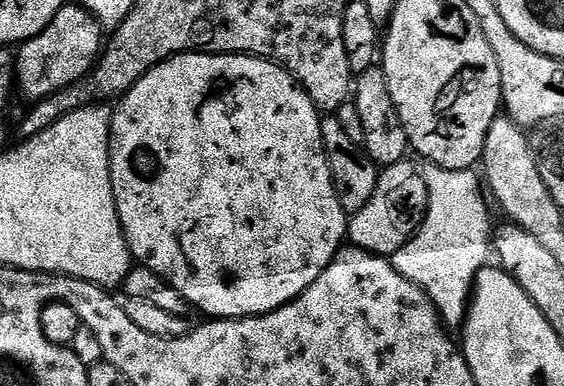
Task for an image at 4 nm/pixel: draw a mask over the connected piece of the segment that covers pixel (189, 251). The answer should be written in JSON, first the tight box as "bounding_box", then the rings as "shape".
{"bounding_box":[110,53,348,319],"shape":[[[209,53],[174,55],[160,65],[156,65],[148,73],[144,73],[144,77],[140,77],[140,81],[136,81],[136,85],[132,85],[132,89],[126,92],[121,99],[117,100],[116,106],[112,111],[110,121],[110,176],[112,177],[112,189],[116,197],[116,209],[120,217],[120,225],[122,226],[124,237],[130,246],[131,256],[141,266],[152,269],[152,273],[164,277],[164,281],[168,281],[168,285],[172,285],[172,289],[176,289],[176,293],[180,293],[186,298],[187,304],[193,310],[195,307],[196,310],[203,311],[206,314],[203,316],[210,319],[247,319],[250,315],[266,315],[270,311],[275,311],[284,305],[288,305],[293,299],[300,297],[304,293],[304,289],[308,289],[308,285],[312,285],[312,281],[316,281],[316,277],[320,277],[320,273],[324,273],[324,269],[328,269],[328,265],[336,257],[336,253],[342,250],[348,239],[348,216],[340,205],[338,194],[332,181],[328,157],[322,144],[322,119],[318,108],[315,107],[312,100],[308,97],[308,93],[294,76],[289,75],[277,63],[271,63],[268,59],[257,59],[255,55],[211,55]]]}

